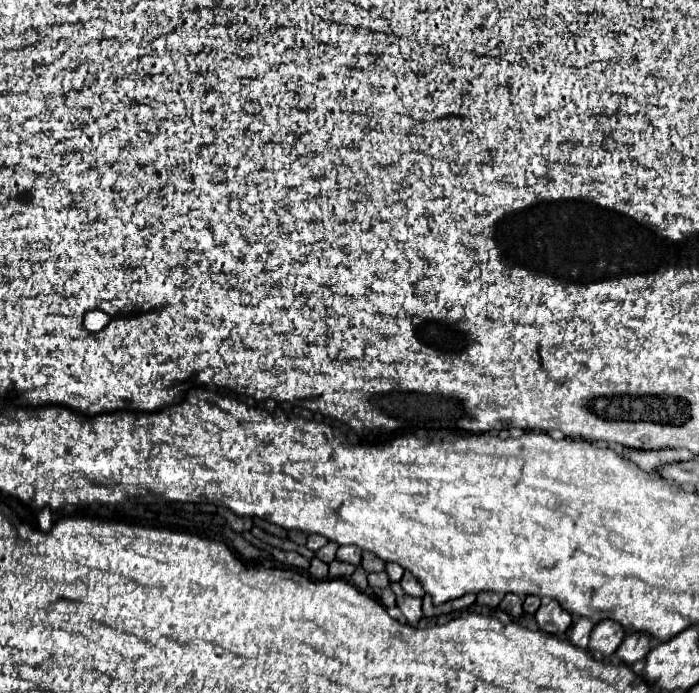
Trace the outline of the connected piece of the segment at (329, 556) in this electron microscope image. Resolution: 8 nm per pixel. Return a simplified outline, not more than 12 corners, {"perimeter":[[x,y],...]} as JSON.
{"perimeter":[[329,542],[315,556],[323,562],[333,562],[339,544]]}

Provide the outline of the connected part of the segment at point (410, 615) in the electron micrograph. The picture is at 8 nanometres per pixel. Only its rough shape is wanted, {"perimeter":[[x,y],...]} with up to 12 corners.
{"perimeter":[[405,596],[403,616],[415,624],[421,618],[421,598]]}

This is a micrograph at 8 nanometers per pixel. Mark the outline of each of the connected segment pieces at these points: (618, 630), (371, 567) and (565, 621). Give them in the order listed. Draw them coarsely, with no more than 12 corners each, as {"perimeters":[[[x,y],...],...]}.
{"perimeters":[[[601,620],[591,632],[589,648],[607,658],[619,648],[625,630]],[[363,552],[361,566],[365,572],[385,568],[379,556]],[[559,602],[539,606],[535,620],[547,634],[565,634],[573,622]]]}

